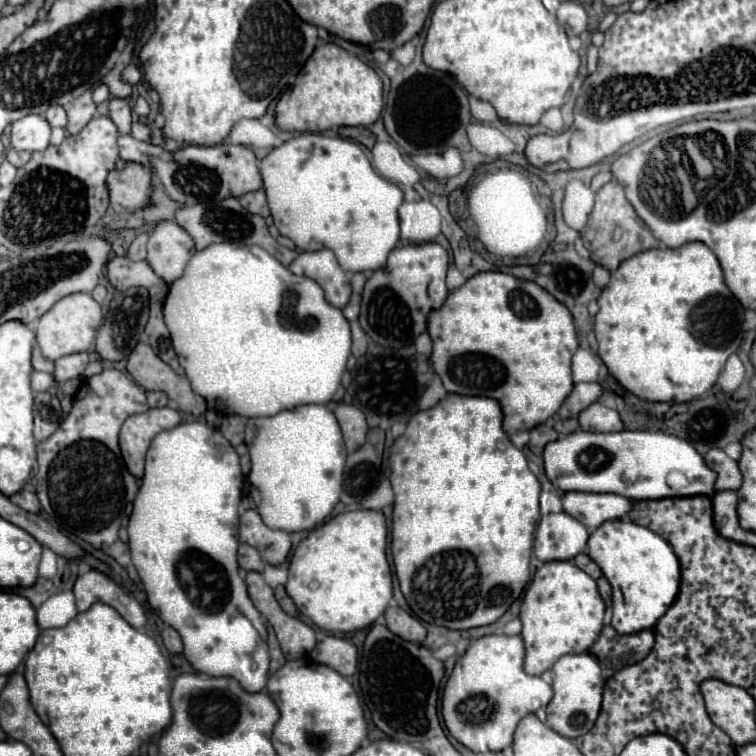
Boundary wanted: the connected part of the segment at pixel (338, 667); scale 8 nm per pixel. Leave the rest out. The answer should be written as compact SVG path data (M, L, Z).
M327 635L321 643L315 645L315 649L311 651L311 659L315 663L325 663L337 673L349 677L357 669L357 647L345 639Z

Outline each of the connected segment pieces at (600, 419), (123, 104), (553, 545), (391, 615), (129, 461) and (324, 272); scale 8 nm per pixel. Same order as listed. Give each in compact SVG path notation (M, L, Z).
M593 403L585 411L581 411L579 423L583 431L623 431L619 413L607 409L601 403Z
M111 99L109 103L109 117L115 121L119 131L123 135L131 133L131 123L133 123L133 111L131 105L125 99Z
M565 513L543 515L535 533L535 557L539 561L573 561L587 545L589 531Z
M387 607L385 621L387 621L389 631L393 631L395 635L401 635L401 639L405 641L421 643L427 635L427 629L401 607Z
M161 407L161 409L149 409L139 415L131 415L119 435L121 453L125 459L125 465L131 475L143 477L145 467L145 453L153 441L153 437L165 429L173 429L181 423L181 415L177 409Z
M305 251L289 265L289 269L295 275L305 275L317 281L331 305L343 309L349 303L351 283L347 273L339 267L333 251Z

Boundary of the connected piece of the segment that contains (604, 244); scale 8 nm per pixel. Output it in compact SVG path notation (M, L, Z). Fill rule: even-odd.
M609 181L607 185L603 185L597 195L595 195L595 207L589 215L589 223L585 229L591 235L589 247L591 247L591 259L595 259L599 265L603 267L615 267L621 261L625 261L627 257L659 247L659 241L651 235L649 227L645 227L645 223L639 219L639 215L635 213L635 209L629 205L629 201L625 199L623 187L617 181ZM615 229L617 229L617 237L615 237Z

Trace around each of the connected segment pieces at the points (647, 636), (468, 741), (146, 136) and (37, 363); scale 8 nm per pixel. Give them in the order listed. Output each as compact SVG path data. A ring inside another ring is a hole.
M609 629L605 635L599 635L597 643L591 647L591 655L601 663L603 677L611 677L621 667L633 665L653 649L653 633L641 631L637 635L615 635L613 629ZM597 643L601 643L601 653L597 653Z
M485 635L467 647L465 655L461 657L461 661L457 661L451 677L447 679L441 713L449 733L471 751L485 753L485 751L501 751L509 747L517 723L525 715L545 707L553 697L553 689L549 683L545 683L541 677L533 677L523 671L523 657L525 657L525 649L523 649L523 639L519 635Z
M141 121L133 123L133 133L131 135L135 139L139 139L139 141L151 141L151 129L145 123L141 123Z
M35 347L35 351L33 351L33 367L35 367L37 371L53 373L55 363L53 363L53 361L49 361L49 359L45 359L45 357L41 355L41 349L39 349L39 347Z

